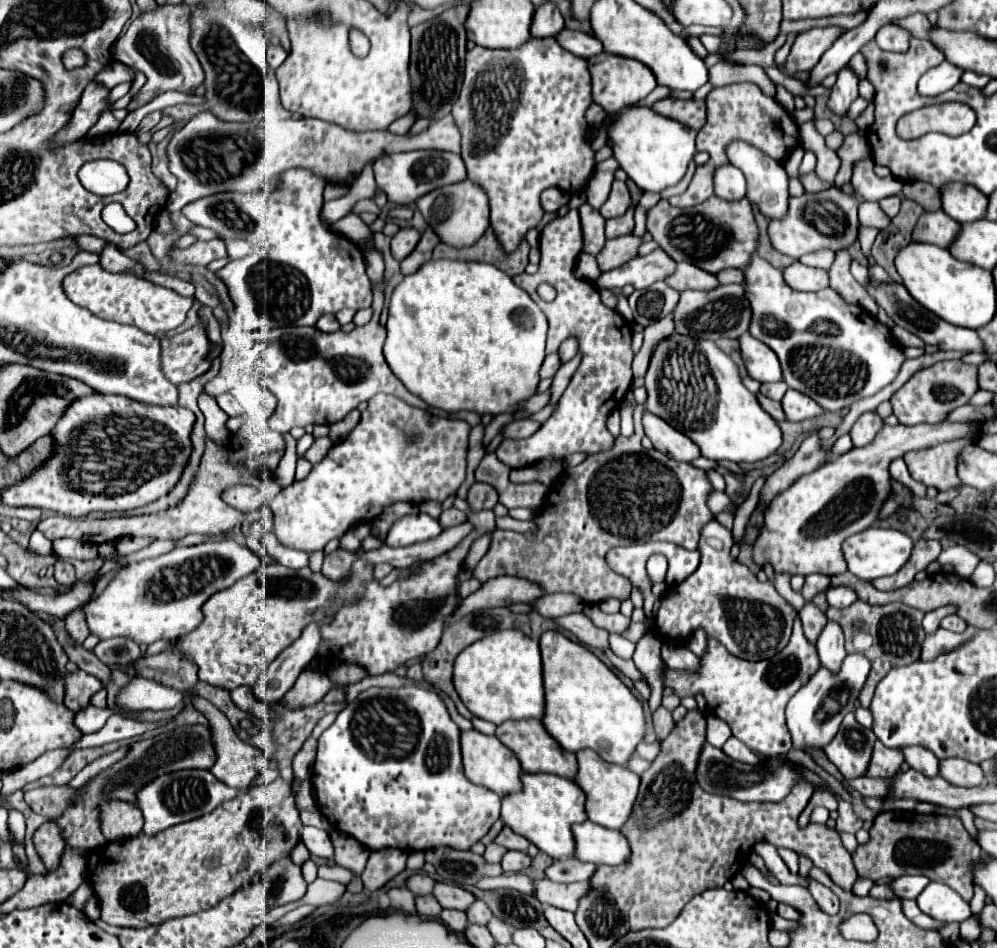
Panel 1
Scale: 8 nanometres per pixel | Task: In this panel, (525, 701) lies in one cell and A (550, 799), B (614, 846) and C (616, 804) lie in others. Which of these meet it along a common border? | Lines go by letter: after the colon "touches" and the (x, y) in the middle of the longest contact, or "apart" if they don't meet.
A: apart
B: apart
C: apart

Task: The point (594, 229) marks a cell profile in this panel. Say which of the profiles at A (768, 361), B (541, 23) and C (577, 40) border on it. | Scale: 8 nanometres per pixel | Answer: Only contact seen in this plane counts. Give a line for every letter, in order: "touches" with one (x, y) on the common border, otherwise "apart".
A: apart
B: apart
C: apart

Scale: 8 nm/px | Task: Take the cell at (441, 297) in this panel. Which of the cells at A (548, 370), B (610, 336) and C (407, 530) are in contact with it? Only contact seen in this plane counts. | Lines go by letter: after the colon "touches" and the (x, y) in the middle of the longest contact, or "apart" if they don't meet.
A: touches (541, 365)
B: touches (539, 309)
C: apart

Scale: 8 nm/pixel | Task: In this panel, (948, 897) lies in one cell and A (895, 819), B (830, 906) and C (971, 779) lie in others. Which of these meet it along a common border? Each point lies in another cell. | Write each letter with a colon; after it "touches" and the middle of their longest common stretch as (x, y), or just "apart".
A: touches (951, 889)
B: apart
C: apart

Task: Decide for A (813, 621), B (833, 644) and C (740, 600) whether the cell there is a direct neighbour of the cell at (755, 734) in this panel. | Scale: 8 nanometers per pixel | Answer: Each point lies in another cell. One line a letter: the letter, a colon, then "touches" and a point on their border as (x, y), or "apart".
A: touches (803, 631)
B: touches (817, 656)
C: touches (748, 659)

